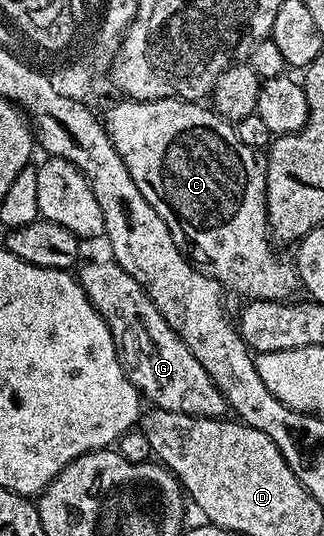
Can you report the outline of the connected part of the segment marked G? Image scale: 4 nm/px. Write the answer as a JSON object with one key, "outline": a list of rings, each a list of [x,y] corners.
{"outline":[[[112,259],[89,260],[83,264],[76,269],[77,280],[103,322],[107,322],[121,368],[142,397],[152,407],[163,410],[188,416],[224,417],[227,405],[223,394],[213,385],[207,370],[199,366],[199,358],[195,358],[179,334],[167,326],[163,314],[159,314],[143,286]]]}

